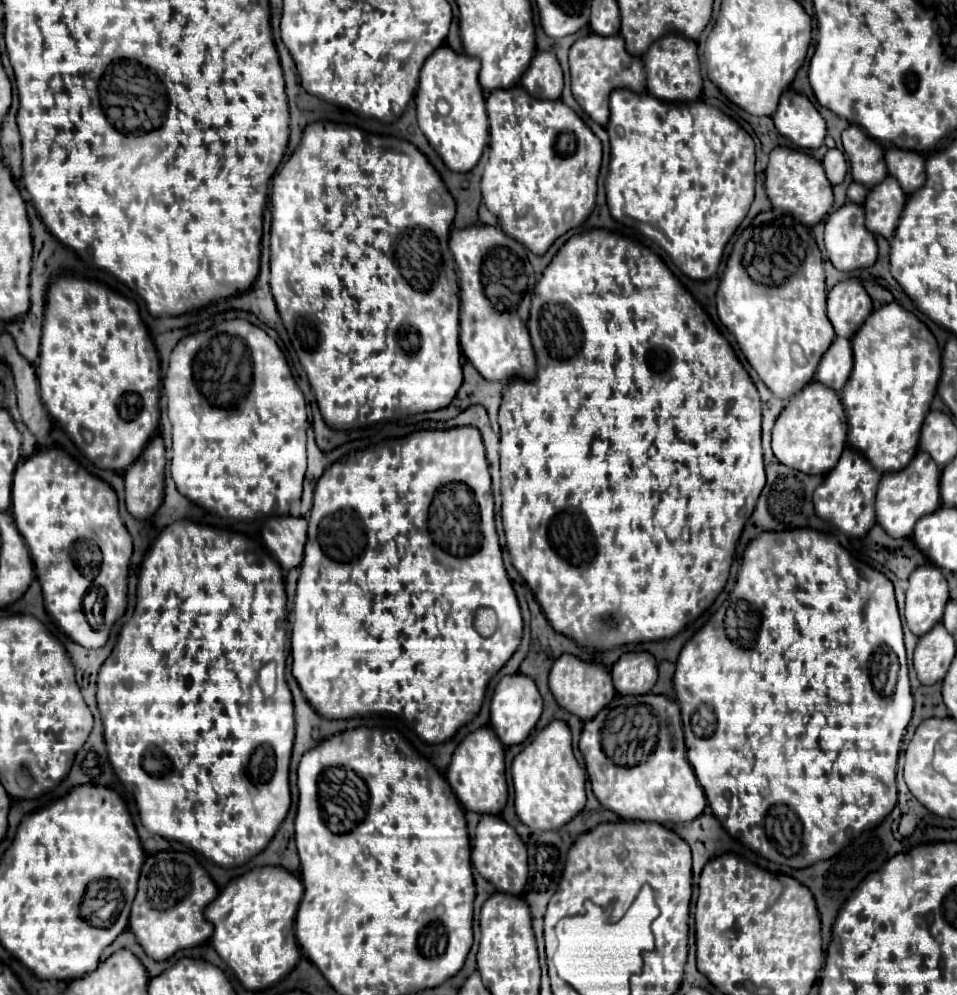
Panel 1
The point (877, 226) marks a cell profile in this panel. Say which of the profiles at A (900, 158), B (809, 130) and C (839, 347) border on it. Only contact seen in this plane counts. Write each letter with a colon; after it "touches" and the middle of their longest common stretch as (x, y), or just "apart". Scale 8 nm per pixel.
A: touches (899, 184)
B: apart
C: apart

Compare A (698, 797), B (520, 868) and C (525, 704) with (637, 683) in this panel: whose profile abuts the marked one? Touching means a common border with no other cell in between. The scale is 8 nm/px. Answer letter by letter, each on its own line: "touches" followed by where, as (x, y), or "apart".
A: touches (633, 694)
B: apart
C: apart

